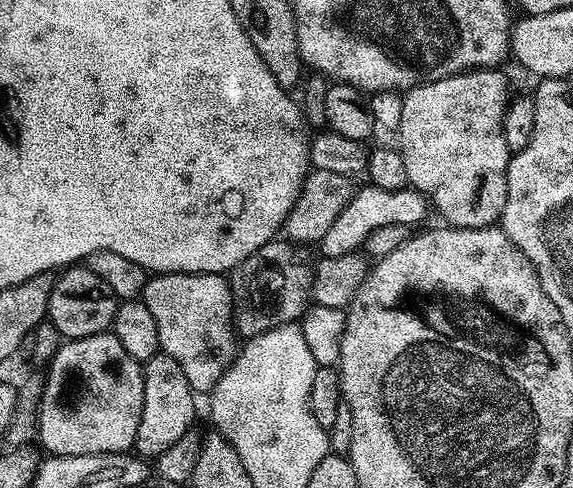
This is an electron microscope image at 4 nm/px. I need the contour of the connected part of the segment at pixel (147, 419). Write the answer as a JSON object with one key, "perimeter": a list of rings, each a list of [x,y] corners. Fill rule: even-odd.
{"perimeter":[[[162,352],[154,354],[148,362],[142,363],[142,368],[145,400],[133,450],[144,460],[155,460],[161,452],[165,452],[165,448],[169,448],[169,444],[177,444],[177,440],[181,440],[181,436],[185,436],[185,432],[196,425],[197,394],[192,390],[189,380],[185,380],[185,372],[181,372],[181,364],[177,364],[173,356]]]}

